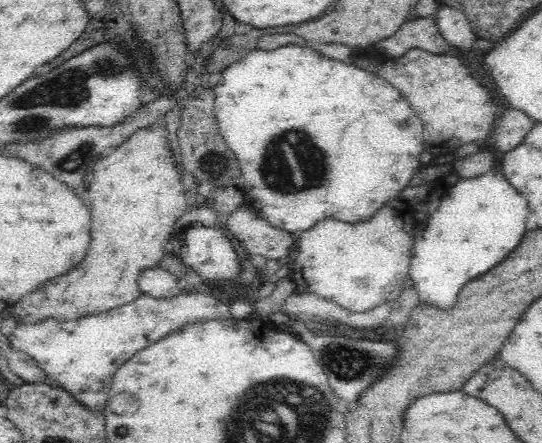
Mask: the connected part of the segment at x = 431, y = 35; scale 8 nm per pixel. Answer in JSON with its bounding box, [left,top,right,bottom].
[378,16,449,58]

